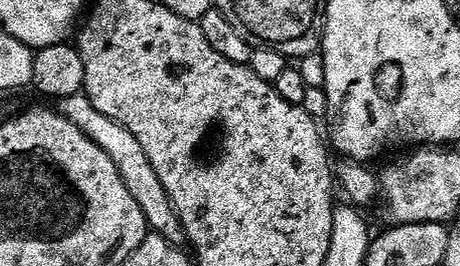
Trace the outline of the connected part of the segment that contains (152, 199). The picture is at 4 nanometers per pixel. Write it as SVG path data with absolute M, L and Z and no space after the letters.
M83 93L59 100L58 110L71 123L78 125L78 129L82 129L82 133L86 133L86 137L90 137L90 141L94 141L94 145L98 145L98 149L110 157L110 161L114 161L122 181L126 181L126 189L130 189L130 197L138 201L138 209L142 209L149 228L166 241L183 244L185 238L184 231L180 228L180 218L172 208L166 189L162 189L162 181L158 181L158 173L154 173L154 165L150 165L150 157L146 157L146 149L138 145L138 137L134 137L130 129L118 125L118 121L110 121L106 113L98 113L98 109L94 109L94 105Z

